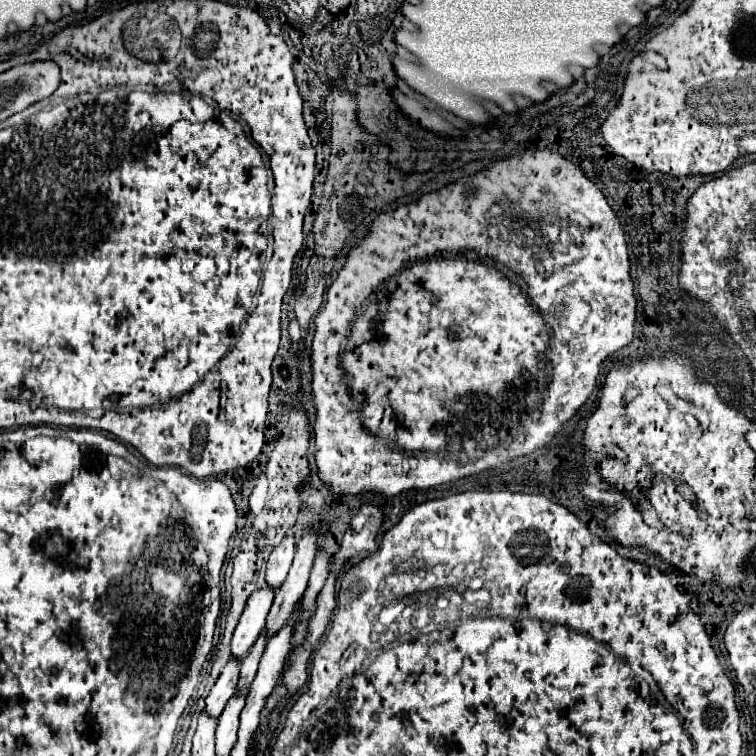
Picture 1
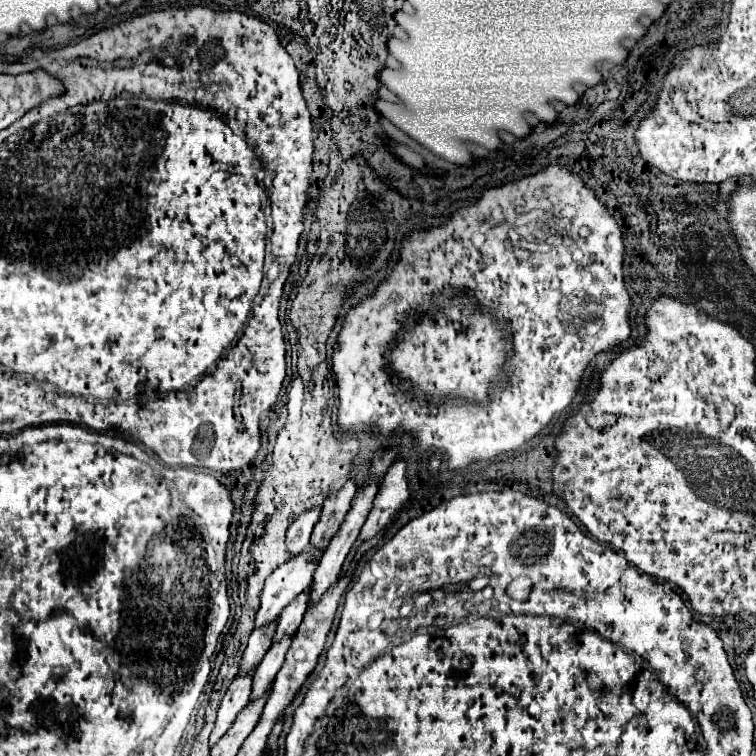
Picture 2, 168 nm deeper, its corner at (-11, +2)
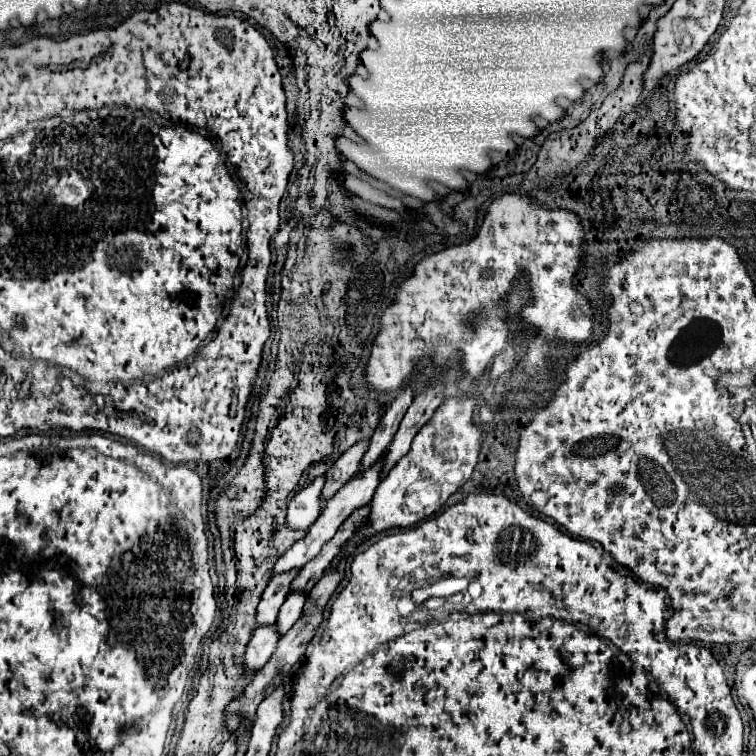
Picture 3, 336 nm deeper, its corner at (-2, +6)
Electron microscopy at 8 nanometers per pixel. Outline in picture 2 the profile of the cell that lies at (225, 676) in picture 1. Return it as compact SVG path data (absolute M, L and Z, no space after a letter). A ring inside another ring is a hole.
M276 621L264 625L264 627L256 627L248 639L248 647L244 651L244 659L240 665L240 671L250 671L256 665L260 665L264 653L270 649L272 639L276 633Z

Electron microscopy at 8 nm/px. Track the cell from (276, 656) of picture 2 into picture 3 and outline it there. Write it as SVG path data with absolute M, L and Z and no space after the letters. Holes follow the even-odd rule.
M295 591L295 593L289 593L287 595L283 607L279 609L277 621L275 621L275 629L277 629L279 635L285 635L297 623L297 619L303 613L305 599L307 599L307 595L303 591Z

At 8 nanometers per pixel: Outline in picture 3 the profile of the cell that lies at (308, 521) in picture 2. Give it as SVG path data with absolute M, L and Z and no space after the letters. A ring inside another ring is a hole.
M319 477L315 479L311 485L307 485L305 489L301 489L291 501L289 501L289 509L287 509L287 527L293 531L299 529L309 529L315 519L321 513L321 489L323 489L325 479Z

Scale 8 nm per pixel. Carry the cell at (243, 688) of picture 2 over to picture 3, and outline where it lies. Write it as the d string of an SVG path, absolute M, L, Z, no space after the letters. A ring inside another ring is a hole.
M257 627L253 631L251 641L247 643L247 651L245 651L245 671L247 673L255 673L259 671L271 657L271 653L275 651L275 645L279 641L279 635L275 633L275 627Z

